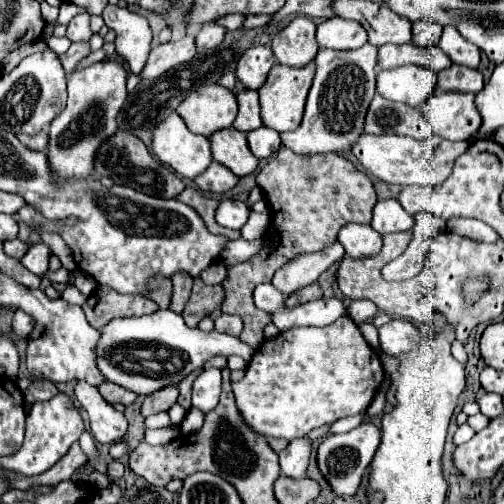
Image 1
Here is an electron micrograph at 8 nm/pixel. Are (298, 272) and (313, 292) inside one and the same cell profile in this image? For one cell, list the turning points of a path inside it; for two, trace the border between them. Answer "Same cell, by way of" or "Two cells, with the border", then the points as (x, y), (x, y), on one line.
Two cells, with the border (284, 299), (290, 298), (291, 294), (317, 281)

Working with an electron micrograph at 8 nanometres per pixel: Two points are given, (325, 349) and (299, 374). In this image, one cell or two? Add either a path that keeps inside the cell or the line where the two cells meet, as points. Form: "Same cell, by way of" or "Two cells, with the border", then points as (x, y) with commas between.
Same cell, by way of (318, 364)

